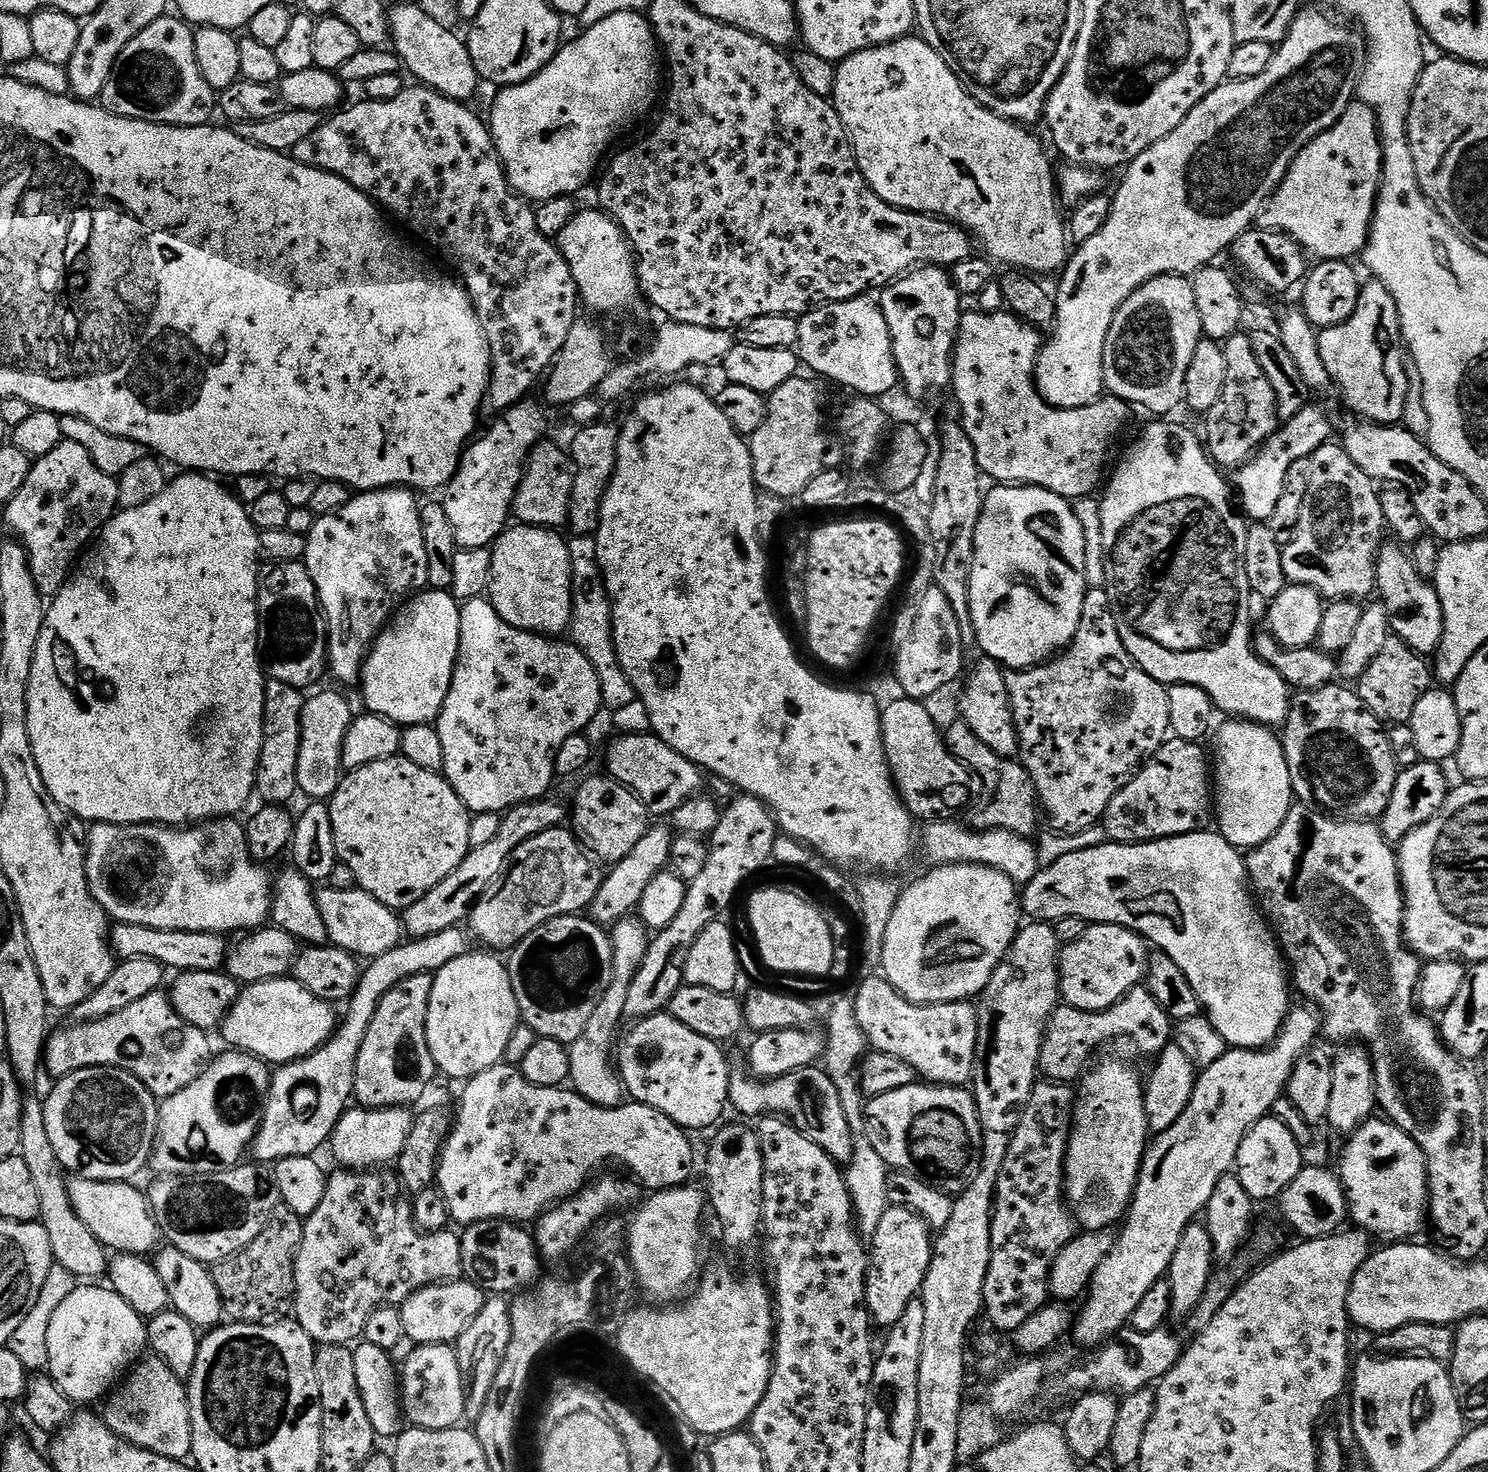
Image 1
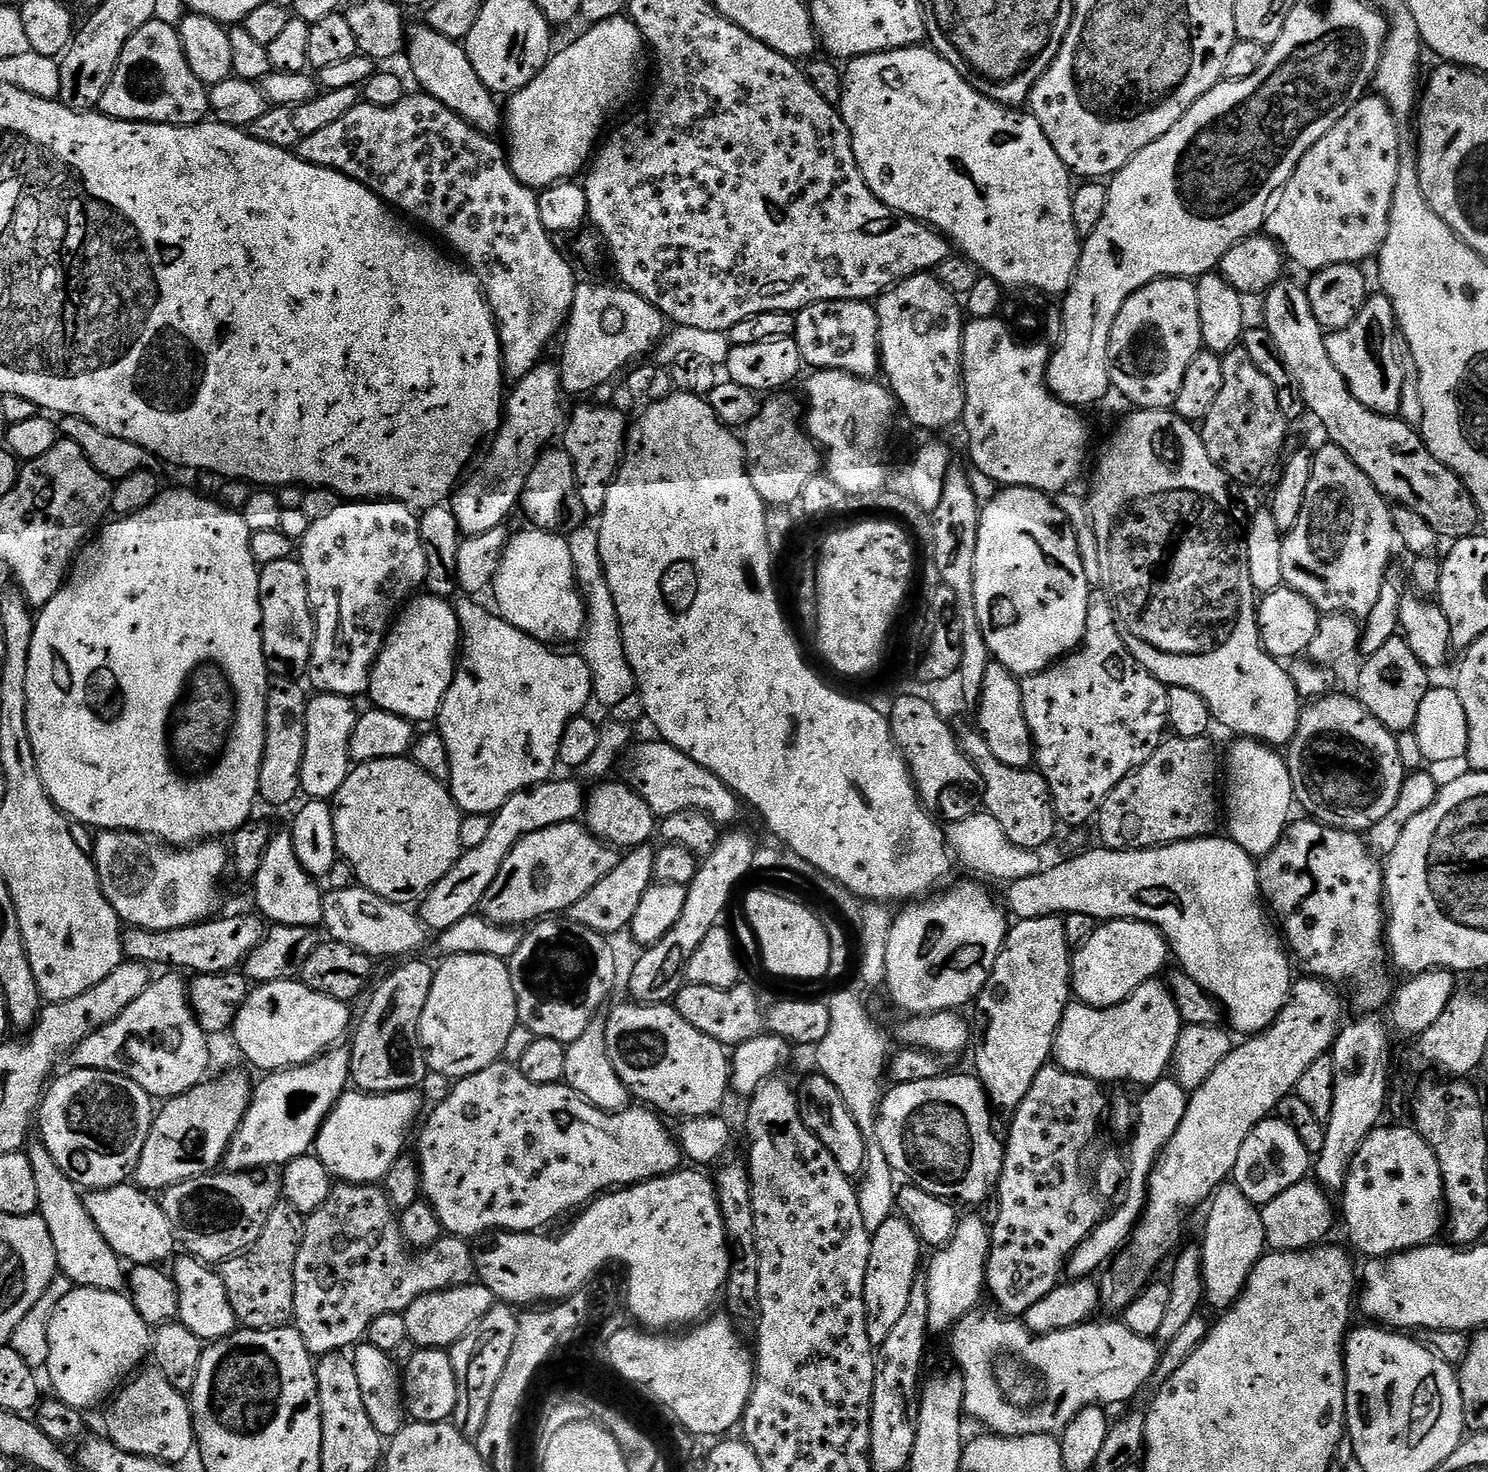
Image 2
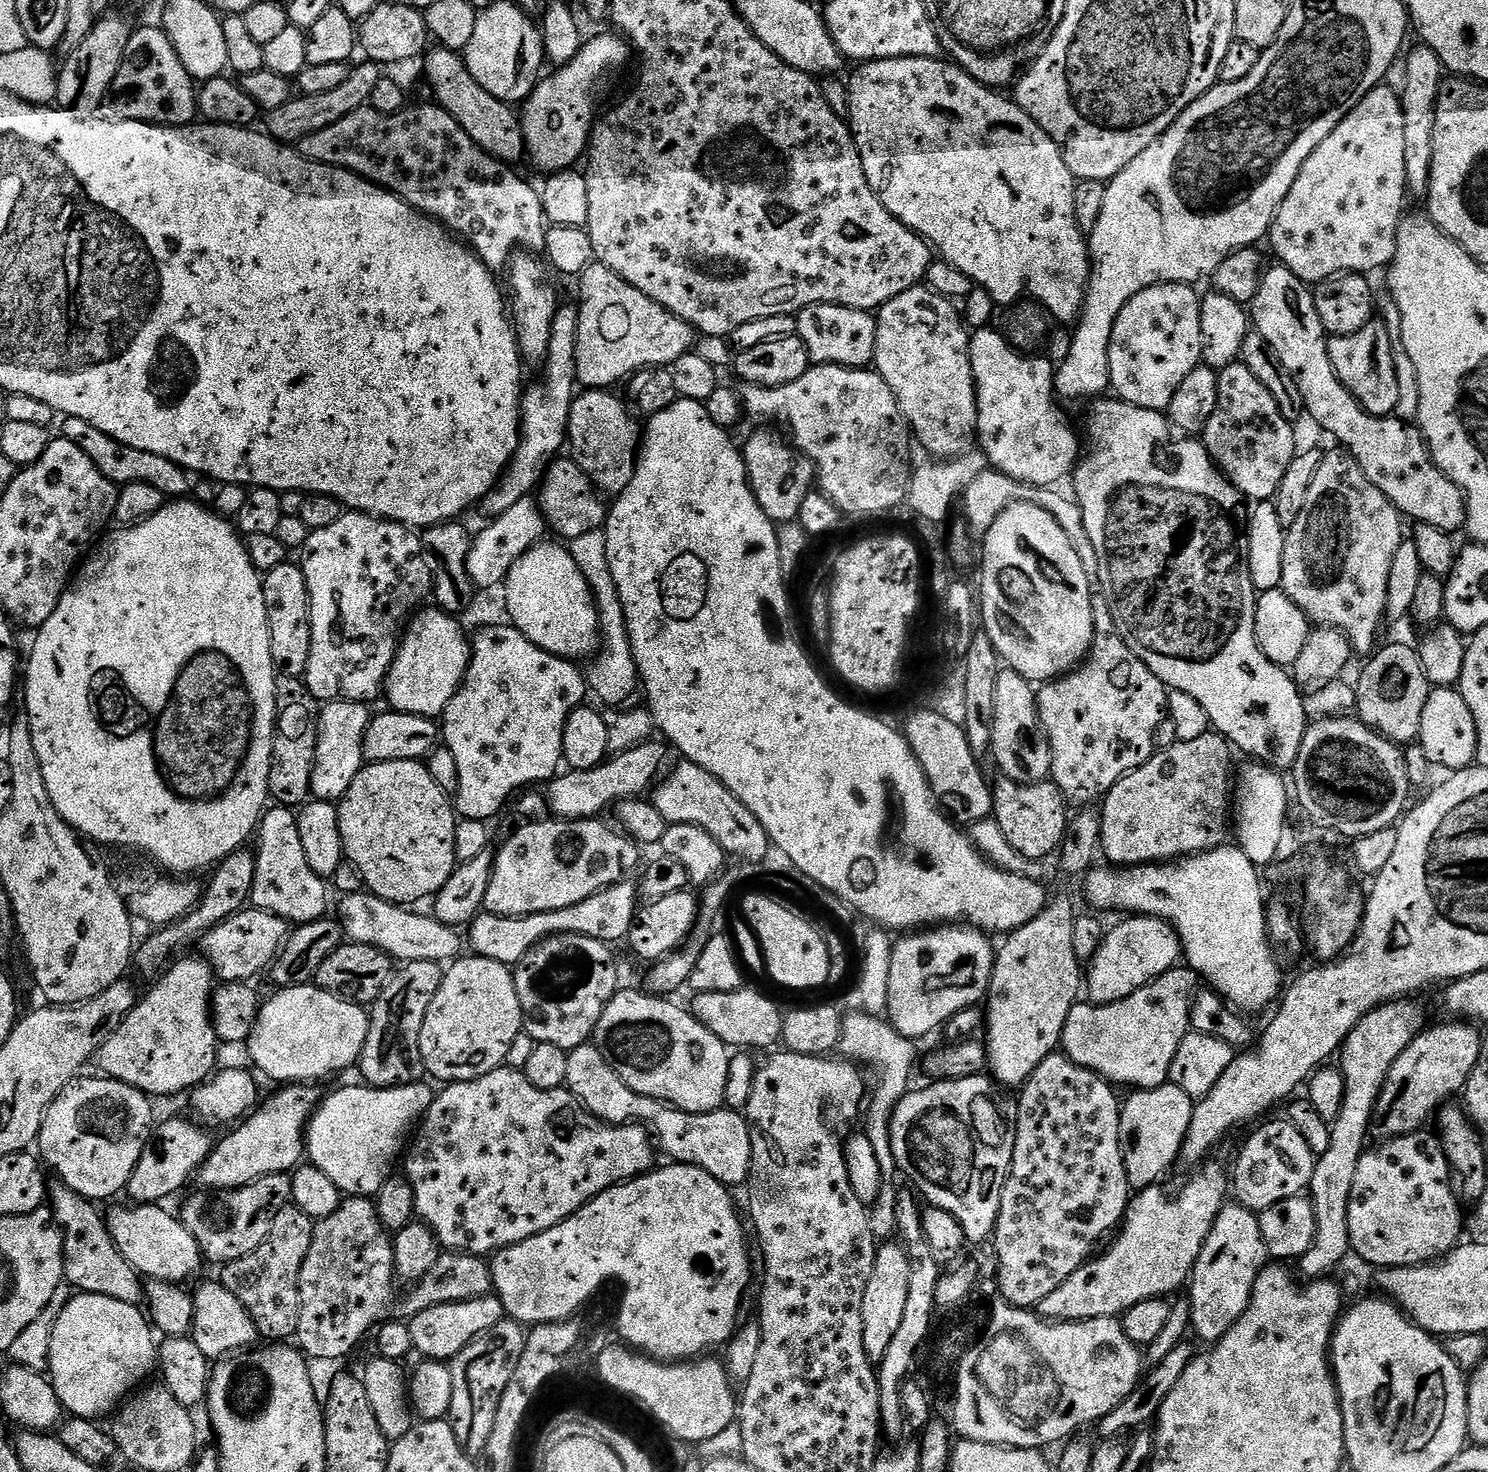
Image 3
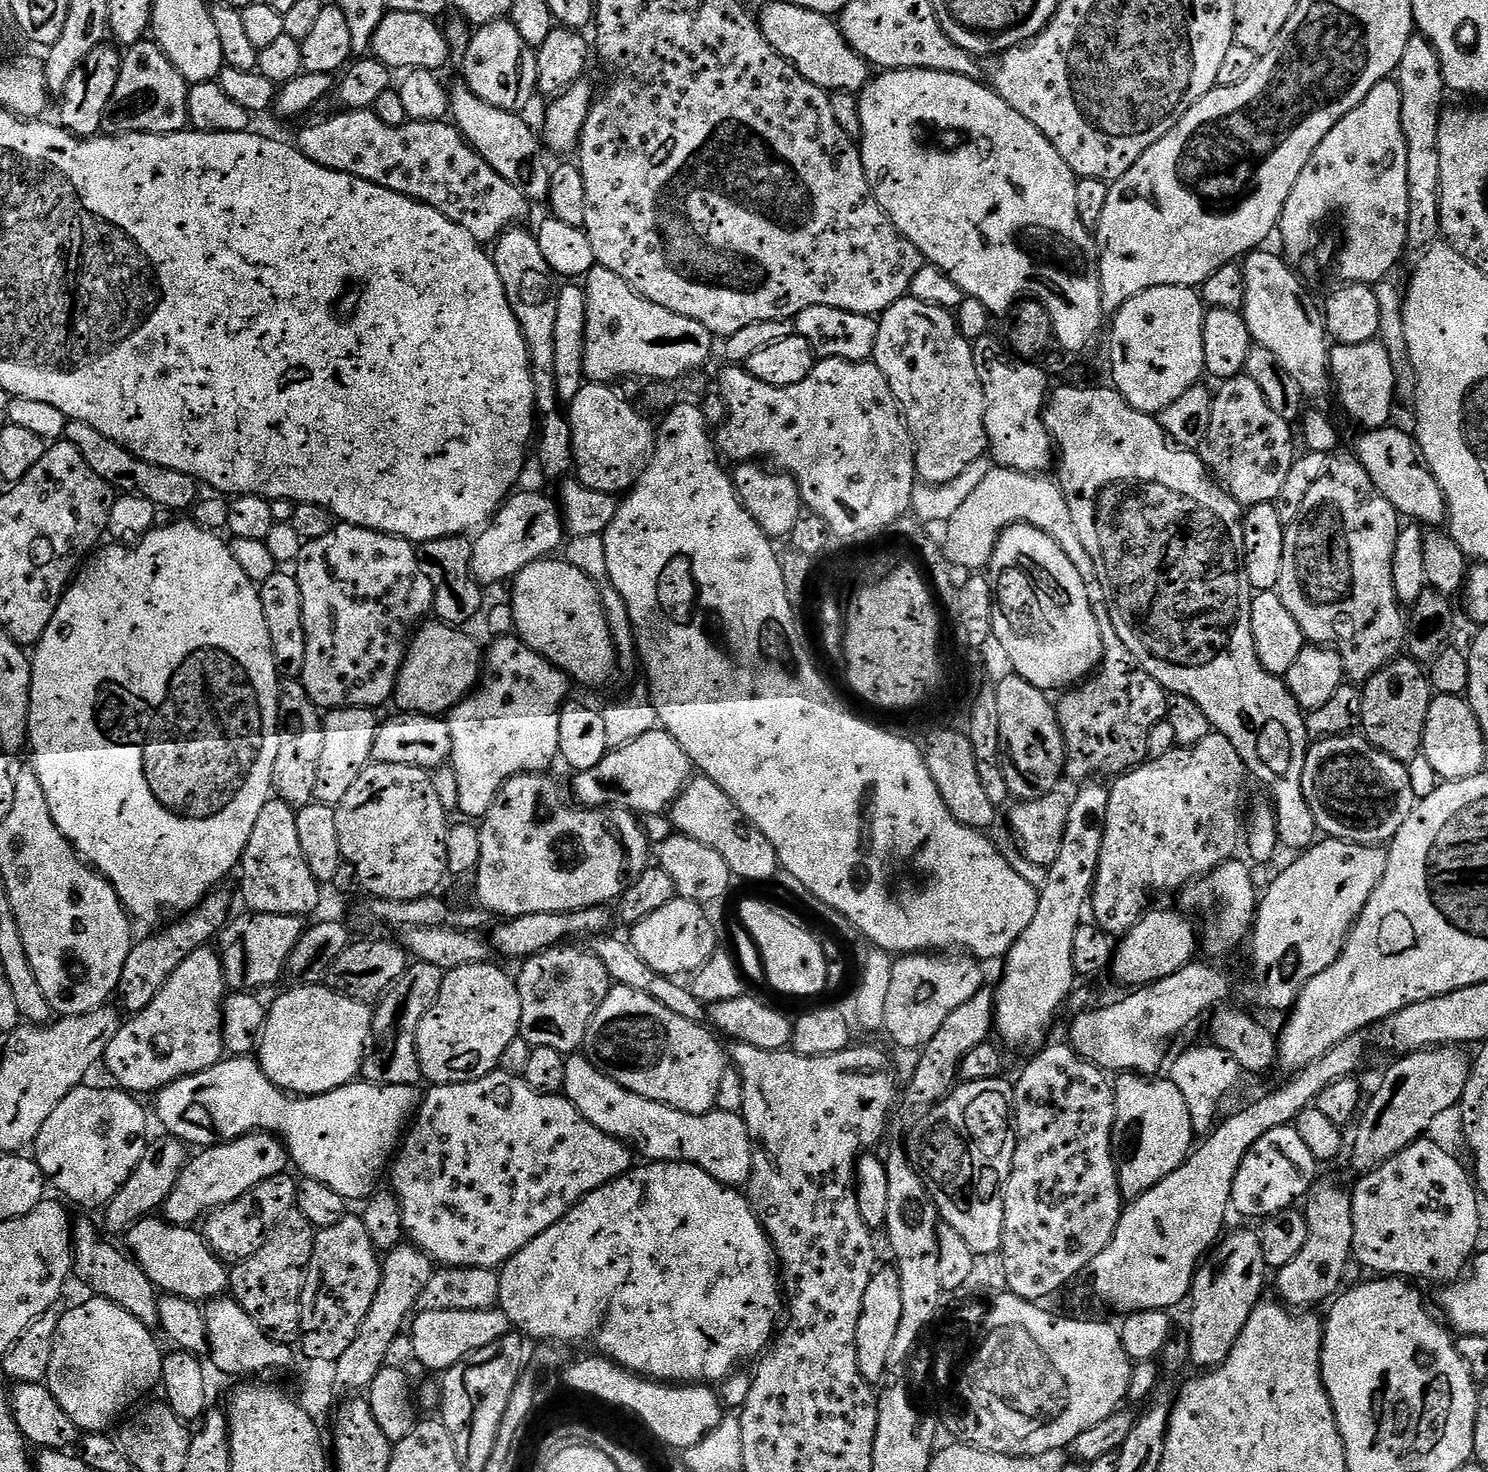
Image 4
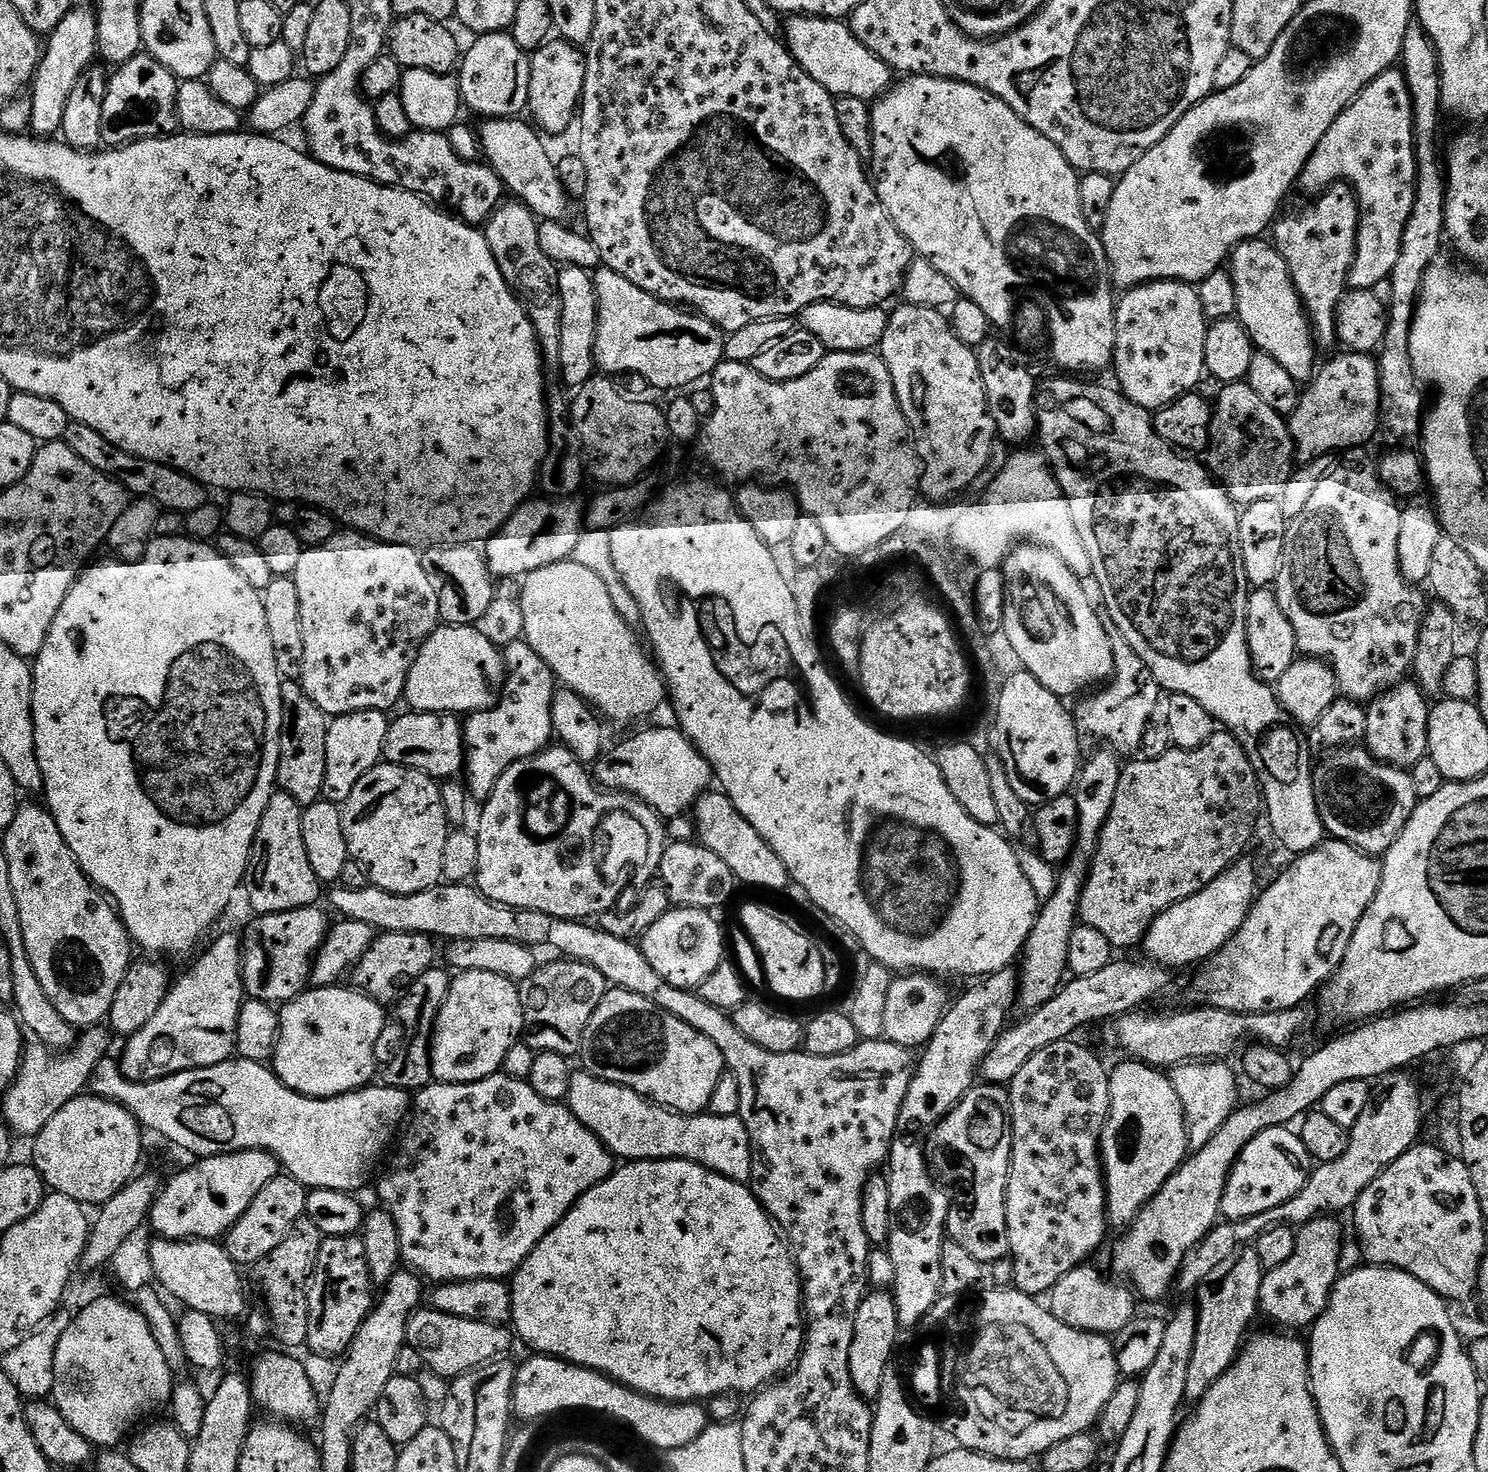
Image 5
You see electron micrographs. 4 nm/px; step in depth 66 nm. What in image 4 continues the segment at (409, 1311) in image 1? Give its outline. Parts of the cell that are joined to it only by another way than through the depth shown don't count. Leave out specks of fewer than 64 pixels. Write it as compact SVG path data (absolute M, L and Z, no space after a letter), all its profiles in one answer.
M499 1307L474 1310L473 1312L470 1310L420 1312L410 1324L415 1363L421 1364L422 1367L429 1368L430 1371L437 1372L437 1374L447 1372L458 1362L462 1362L462 1358L474 1354L474 1350L482 1350L482 1346L490 1346L490 1342L507 1336L512 1331L511 1322Z

